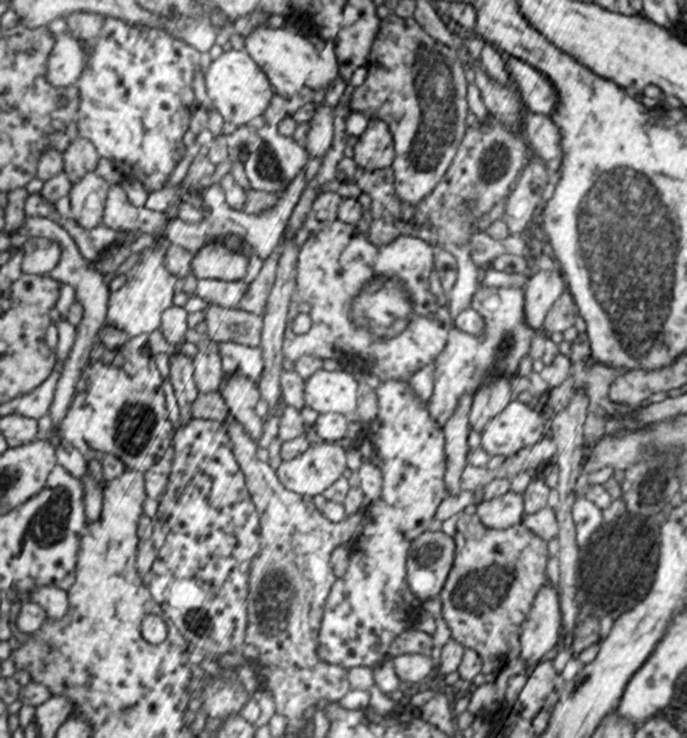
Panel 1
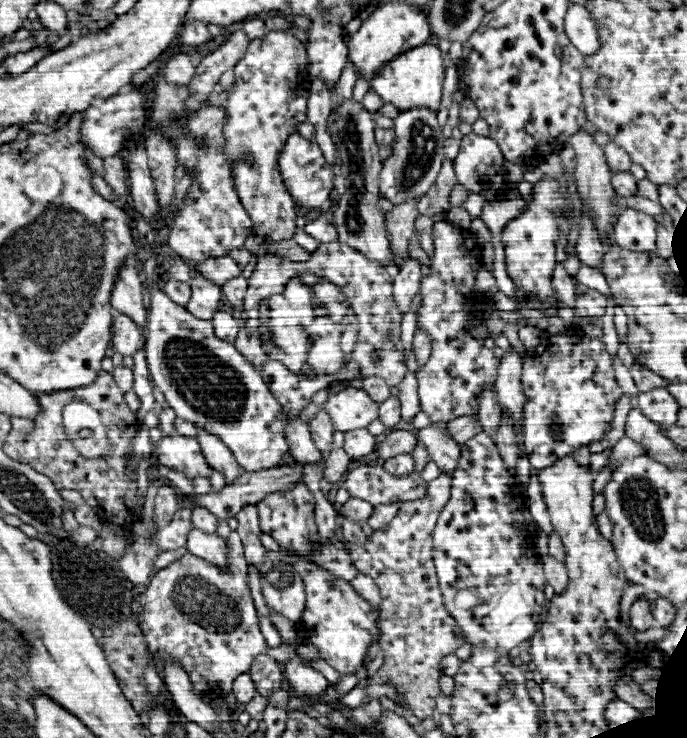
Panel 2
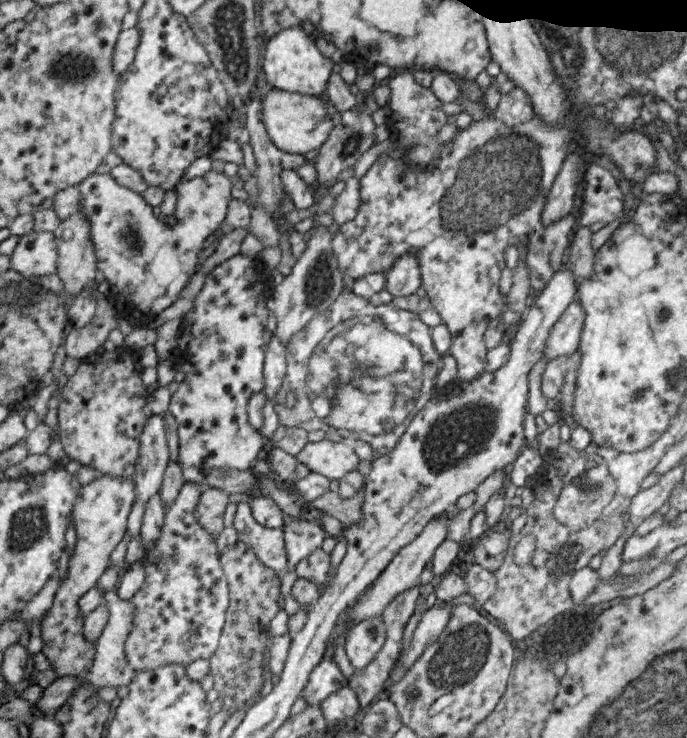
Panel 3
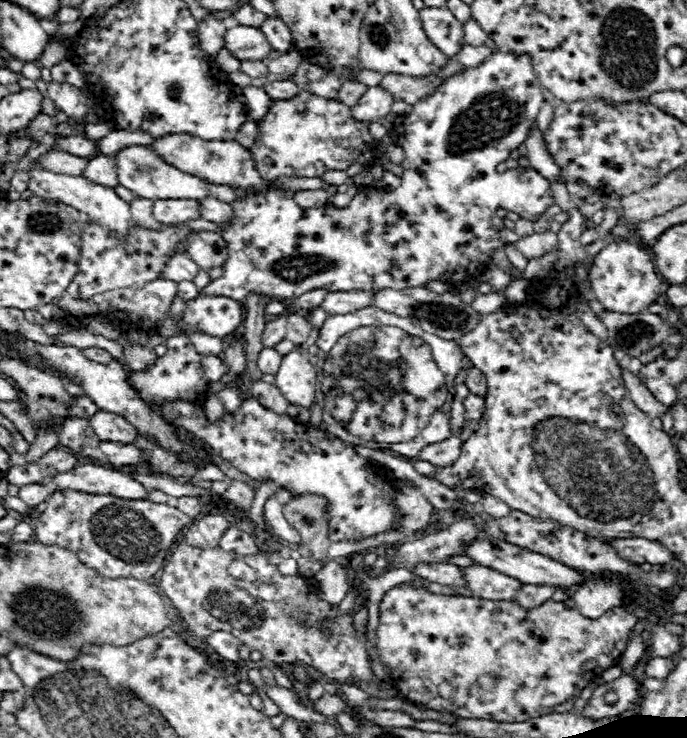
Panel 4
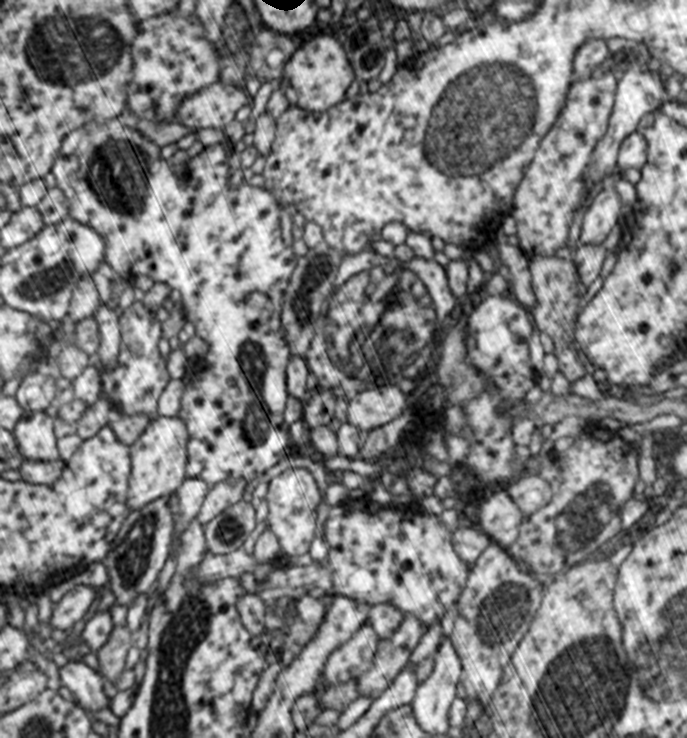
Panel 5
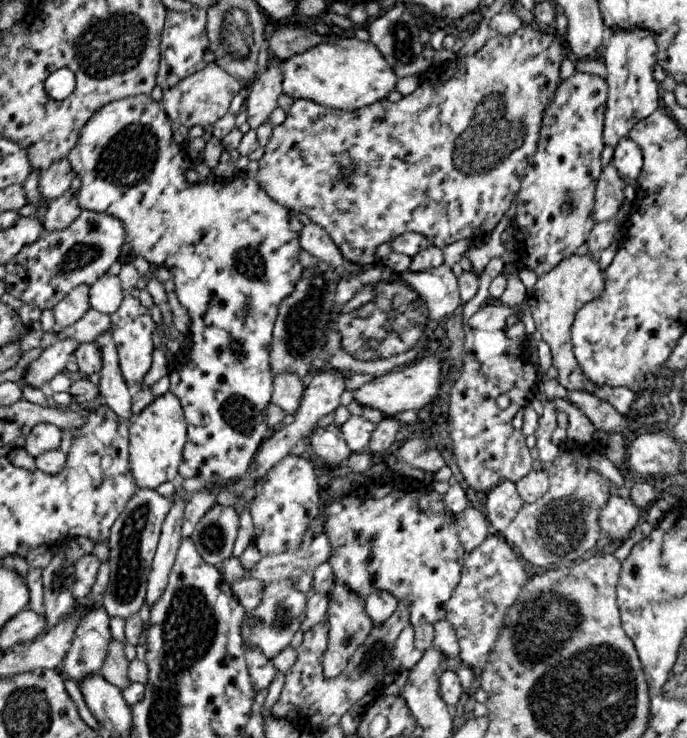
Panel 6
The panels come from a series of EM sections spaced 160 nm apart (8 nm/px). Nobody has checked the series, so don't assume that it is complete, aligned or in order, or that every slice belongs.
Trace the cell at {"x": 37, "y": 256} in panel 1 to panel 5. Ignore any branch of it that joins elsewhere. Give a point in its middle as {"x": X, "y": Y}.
{"x": 25, "y": 224}

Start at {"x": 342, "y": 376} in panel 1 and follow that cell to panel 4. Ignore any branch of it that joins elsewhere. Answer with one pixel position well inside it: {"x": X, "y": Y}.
{"x": 295, "y": 380}

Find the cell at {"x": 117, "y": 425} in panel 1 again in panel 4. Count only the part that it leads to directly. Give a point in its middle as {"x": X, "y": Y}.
{"x": 303, "y": 136}

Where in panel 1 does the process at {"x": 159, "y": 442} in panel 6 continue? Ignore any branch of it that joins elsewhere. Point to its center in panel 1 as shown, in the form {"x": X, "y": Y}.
{"x": 134, "y": 695}

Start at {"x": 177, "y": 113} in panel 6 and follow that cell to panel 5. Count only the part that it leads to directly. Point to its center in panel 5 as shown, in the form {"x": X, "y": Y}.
{"x": 213, "y": 108}

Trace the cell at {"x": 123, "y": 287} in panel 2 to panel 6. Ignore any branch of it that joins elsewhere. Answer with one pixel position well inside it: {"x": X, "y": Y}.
{"x": 607, "y": 198}

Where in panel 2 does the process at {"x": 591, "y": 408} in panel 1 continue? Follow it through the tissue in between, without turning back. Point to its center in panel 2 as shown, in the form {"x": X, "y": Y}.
{"x": 107, "y": 485}

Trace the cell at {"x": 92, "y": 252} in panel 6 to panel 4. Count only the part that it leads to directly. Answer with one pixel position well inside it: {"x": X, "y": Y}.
{"x": 392, "y": 40}

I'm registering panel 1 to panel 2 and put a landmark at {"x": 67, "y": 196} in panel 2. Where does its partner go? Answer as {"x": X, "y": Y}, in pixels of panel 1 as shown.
{"x": 614, "y": 163}

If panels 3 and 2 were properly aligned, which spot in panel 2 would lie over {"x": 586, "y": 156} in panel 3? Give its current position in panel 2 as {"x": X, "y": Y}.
{"x": 100, "y": 92}

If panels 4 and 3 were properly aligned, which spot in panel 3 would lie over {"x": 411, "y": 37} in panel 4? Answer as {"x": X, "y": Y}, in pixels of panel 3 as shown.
{"x": 31, "y": 282}

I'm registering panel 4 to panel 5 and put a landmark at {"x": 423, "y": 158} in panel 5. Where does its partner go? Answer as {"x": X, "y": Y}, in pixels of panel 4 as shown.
{"x": 549, "y": 416}

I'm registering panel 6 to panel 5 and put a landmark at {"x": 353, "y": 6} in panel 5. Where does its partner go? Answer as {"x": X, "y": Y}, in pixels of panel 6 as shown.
{"x": 372, "y": 9}

